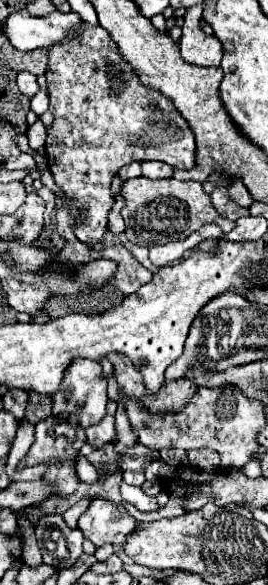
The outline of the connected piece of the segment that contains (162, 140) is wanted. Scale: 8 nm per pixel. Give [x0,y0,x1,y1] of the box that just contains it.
[46,25,196,247]

